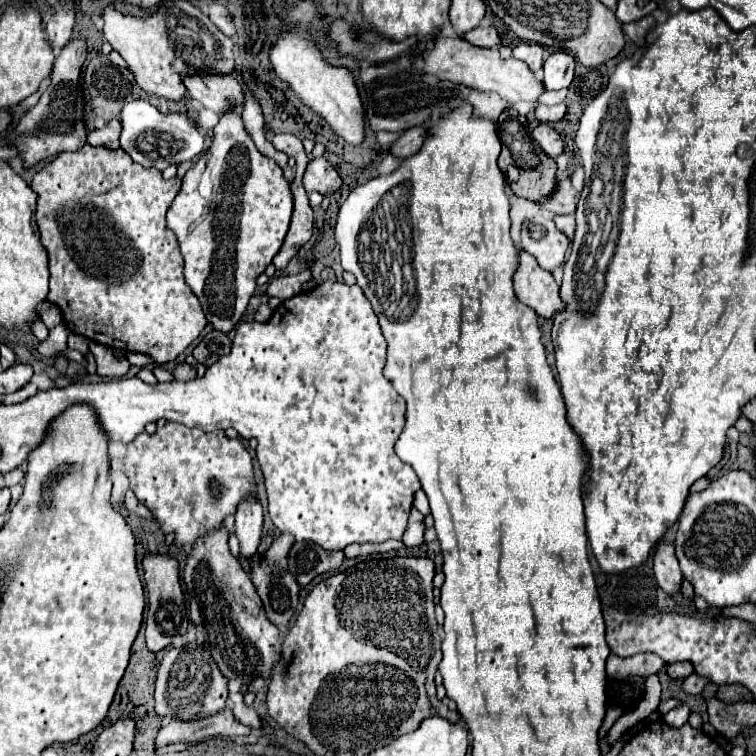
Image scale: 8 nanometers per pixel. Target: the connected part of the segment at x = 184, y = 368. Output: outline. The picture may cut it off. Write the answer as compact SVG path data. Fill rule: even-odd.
M182 362L182 364L176 366L174 380L194 380L194 378L196 378L196 368L194 366L190 366L186 362Z

